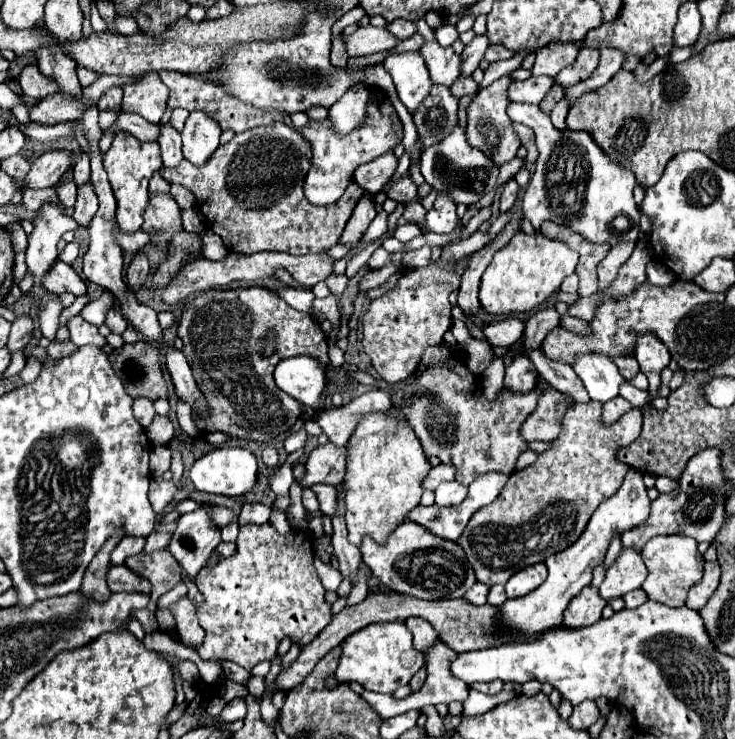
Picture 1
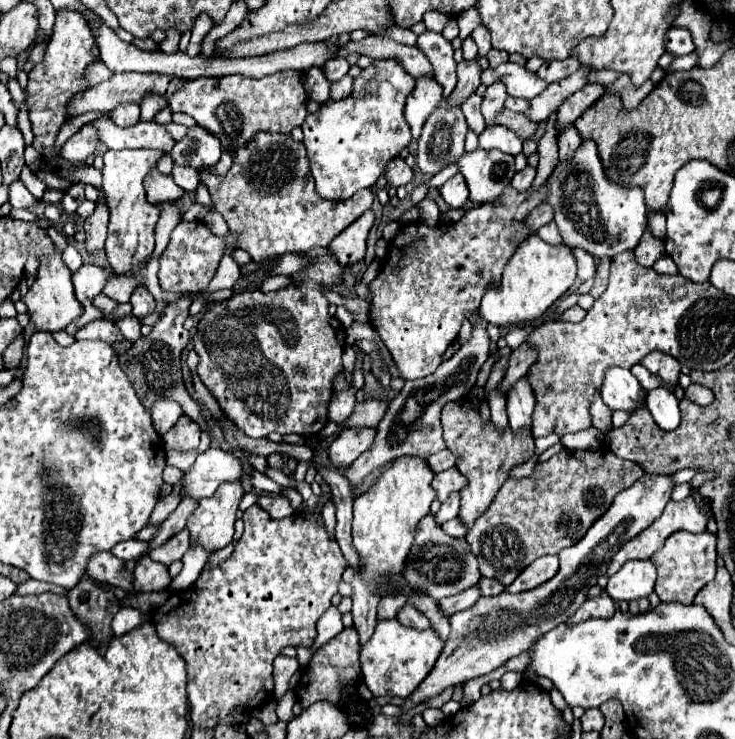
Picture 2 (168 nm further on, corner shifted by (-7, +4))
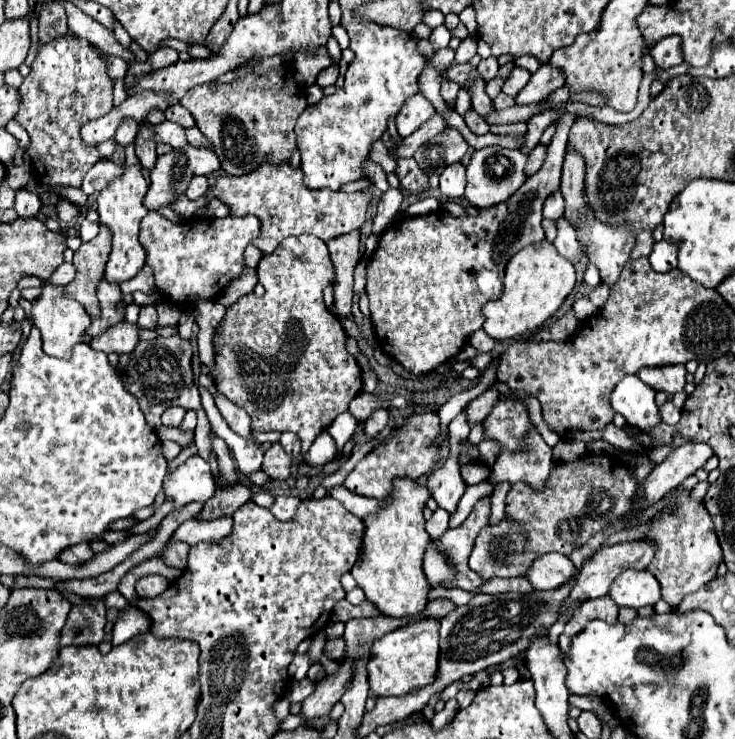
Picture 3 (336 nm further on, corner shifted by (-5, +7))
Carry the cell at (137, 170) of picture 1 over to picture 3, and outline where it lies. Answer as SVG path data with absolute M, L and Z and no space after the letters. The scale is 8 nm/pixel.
M127 166L121 178L113 180L105 190L99 192L99 198L97 198L99 222L105 224L113 234L113 246L111 246L109 262L105 268L105 280L111 284L121 284L137 276L143 268L143 246L139 242L139 222L143 214L147 214L147 208L143 206L143 196L147 194L147 190L149 186L141 174L141 166L131 166L131 168Z

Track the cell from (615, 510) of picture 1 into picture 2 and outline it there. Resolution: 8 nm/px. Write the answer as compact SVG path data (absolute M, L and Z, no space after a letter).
M645 473L629 489L617 493L613 505L591 525L579 543L559 553L559 571L545 585L515 595L505 591L497 597L481 597L471 609L451 615L449 641L429 677L405 701L405 711L423 703L427 697L439 695L451 685L491 673L493 669L505 665L507 659L527 651L533 639L545 635L559 623L565 623L585 603L589 589L597 585L597 579L607 571L609 561L621 545L647 529L663 513L667 501L671 499L671 489L673 483L667 475Z

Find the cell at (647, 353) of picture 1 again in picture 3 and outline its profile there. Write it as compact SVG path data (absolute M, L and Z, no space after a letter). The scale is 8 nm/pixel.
M661 366L659 370L641 370L639 378L653 390L657 392L667 392L667 394L677 394L683 392L685 388L685 366Z

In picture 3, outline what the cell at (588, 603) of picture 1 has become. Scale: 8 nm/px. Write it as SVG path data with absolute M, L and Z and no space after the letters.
M597 598L591 602L583 602L583 606L579 606L571 620L565 624L563 634L559 636L559 648L569 654L571 648L571 638L577 636L579 632L583 632L583 628L591 622L591 620L605 620L609 624L617 622L617 612L619 608L615 606L615 602L611 602L611 598Z

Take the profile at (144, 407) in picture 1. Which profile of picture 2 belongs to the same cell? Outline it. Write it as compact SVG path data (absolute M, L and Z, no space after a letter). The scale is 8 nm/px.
M157 399L153 403L153 409L151 409L151 419L153 419L153 427L157 429L159 435L165 435L175 423L177 419L183 415L181 407L175 403L175 401L165 401L165 399Z

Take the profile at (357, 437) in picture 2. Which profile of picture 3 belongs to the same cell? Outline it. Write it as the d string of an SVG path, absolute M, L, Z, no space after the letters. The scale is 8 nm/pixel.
M377 410L373 412L373 416L363 424L363 430L365 430L365 436L367 438L375 438L389 422L389 412L387 410Z

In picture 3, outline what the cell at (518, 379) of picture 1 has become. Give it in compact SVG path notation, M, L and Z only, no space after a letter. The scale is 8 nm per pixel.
M537 430L527 434L527 442L531 442L531 454L499 454L489 476L489 482L523 482L533 490L545 490L549 472L553 468L551 448L545 444Z

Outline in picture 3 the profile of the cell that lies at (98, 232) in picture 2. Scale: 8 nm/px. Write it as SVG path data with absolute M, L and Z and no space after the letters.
M101 224L99 234L91 242L81 244L81 248L75 252L73 266L77 268L77 274L75 280L63 288L65 296L81 302L91 318L99 316L97 286L103 280L109 252L111 252L111 234Z

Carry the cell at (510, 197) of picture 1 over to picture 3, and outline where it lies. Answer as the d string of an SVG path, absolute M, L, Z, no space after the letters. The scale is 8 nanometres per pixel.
M537 144L537 146L531 150L529 162L527 162L527 176L535 174L535 172L543 166L543 162L545 162L545 150L547 150L545 144Z

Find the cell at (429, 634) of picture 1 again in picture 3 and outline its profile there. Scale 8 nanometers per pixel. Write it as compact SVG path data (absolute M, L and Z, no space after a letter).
M403 478L403 482L395 482L395 490L391 494L393 502L379 514L363 520L365 550L361 548L351 576L365 592L367 602L371 602L385 616L403 618L411 614L421 614L427 606L427 594L431 586L423 572L423 556L431 538L425 532L423 506L429 496L431 492L425 486Z

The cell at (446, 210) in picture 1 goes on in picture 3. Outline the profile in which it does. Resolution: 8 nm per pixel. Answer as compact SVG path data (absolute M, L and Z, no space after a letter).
M451 164L443 170L439 176L441 182L441 194L447 198L461 198L465 190L465 166L463 164Z

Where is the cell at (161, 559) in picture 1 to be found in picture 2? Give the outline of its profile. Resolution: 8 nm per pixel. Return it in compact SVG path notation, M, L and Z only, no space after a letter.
M147 555L139 557L133 575L135 575L135 591L163 591L171 583L167 565L159 565L151 561Z

